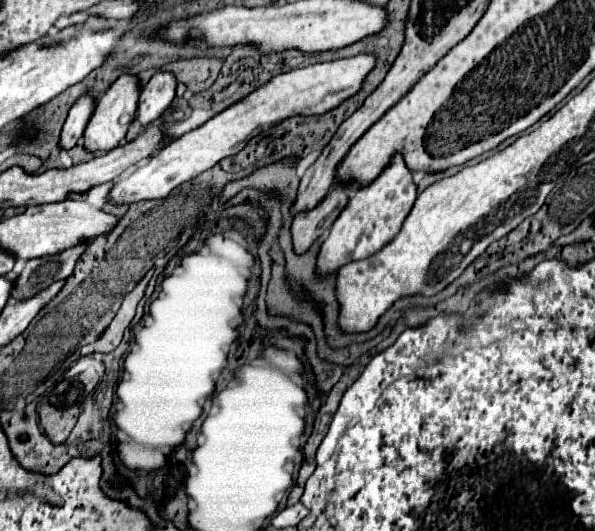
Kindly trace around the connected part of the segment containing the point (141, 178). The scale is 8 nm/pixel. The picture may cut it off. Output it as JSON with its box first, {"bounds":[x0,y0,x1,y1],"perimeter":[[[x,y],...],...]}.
{"bounds":[109,55,375,203],"perimeter":[[[355,55],[355,57],[315,63],[315,65],[307,65],[307,67],[299,67],[299,69],[275,75],[271,83],[257,87],[255,91],[239,99],[237,103],[229,105],[227,109],[223,109],[221,113],[205,121],[201,127],[171,141],[167,147],[163,147],[149,161],[141,163],[137,169],[125,171],[117,179],[113,179],[109,199],[113,203],[165,199],[181,183],[191,181],[193,177],[211,169],[223,157],[239,153],[253,135],[273,127],[275,123],[293,115],[321,115],[337,107],[343,99],[355,95],[361,89],[363,77],[373,69],[373,65],[375,65],[373,55]]]}

